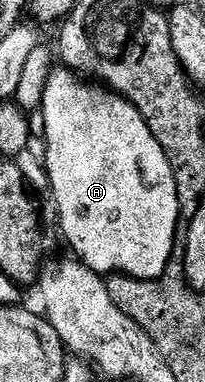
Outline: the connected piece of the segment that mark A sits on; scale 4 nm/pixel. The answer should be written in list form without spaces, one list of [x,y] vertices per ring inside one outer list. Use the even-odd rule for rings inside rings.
[[[64,67],[54,68],[53,74],[47,79],[47,91],[43,91],[43,103],[39,110],[39,116],[45,120],[45,169],[49,172],[49,185],[53,188],[53,197],[57,200],[57,213],[61,216],[61,225],[59,224],[60,232],[69,240],[69,245],[74,249],[76,256],[79,258],[81,264],[88,267],[92,273],[99,273],[102,275],[124,275],[126,277],[133,278],[134,281],[156,281],[160,279],[169,268],[169,260],[172,257],[173,247],[179,237],[179,229],[177,233],[177,220],[181,217],[181,200],[183,200],[182,194],[179,192],[179,186],[175,175],[173,174],[173,168],[171,163],[167,159],[167,155],[163,151],[163,147],[159,147],[159,143],[155,139],[155,135],[151,135],[151,127],[147,127],[147,123],[143,119],[143,115],[139,115],[139,111],[134,107],[129,100],[125,97],[120,97],[118,93],[114,93],[97,83],[90,83],[88,80],[82,79],[78,74],[74,73],[71,69]]]

